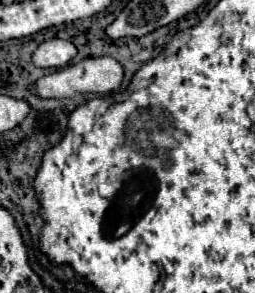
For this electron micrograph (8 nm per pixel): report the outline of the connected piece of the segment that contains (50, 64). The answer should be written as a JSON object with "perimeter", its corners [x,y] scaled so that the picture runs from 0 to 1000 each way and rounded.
{"perimeter":[[[188,133],[188,140],[157,147],[149,167],[133,174],[125,215],[141,229],[173,229],[173,235],[227,235],[227,229],[251,229],[259,215],[275,215],[298,181],[306,181],[306,167],[275,140]]]}

